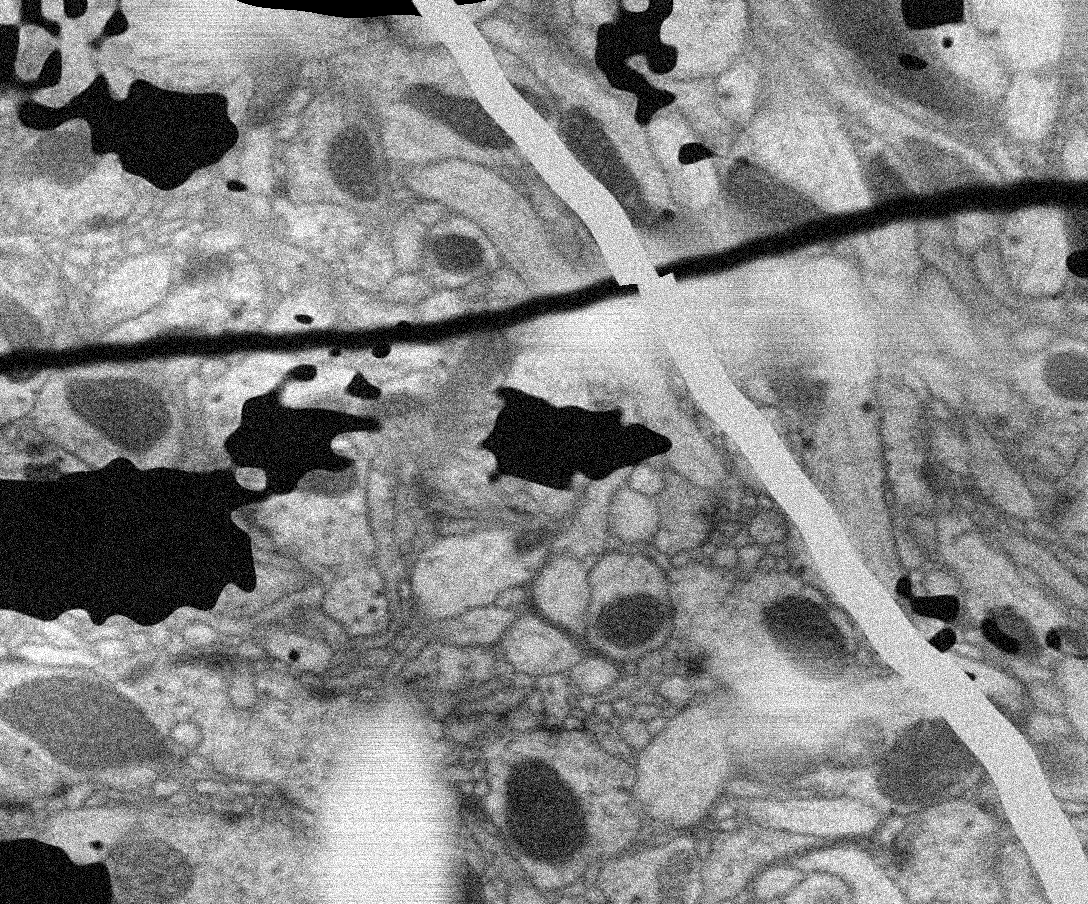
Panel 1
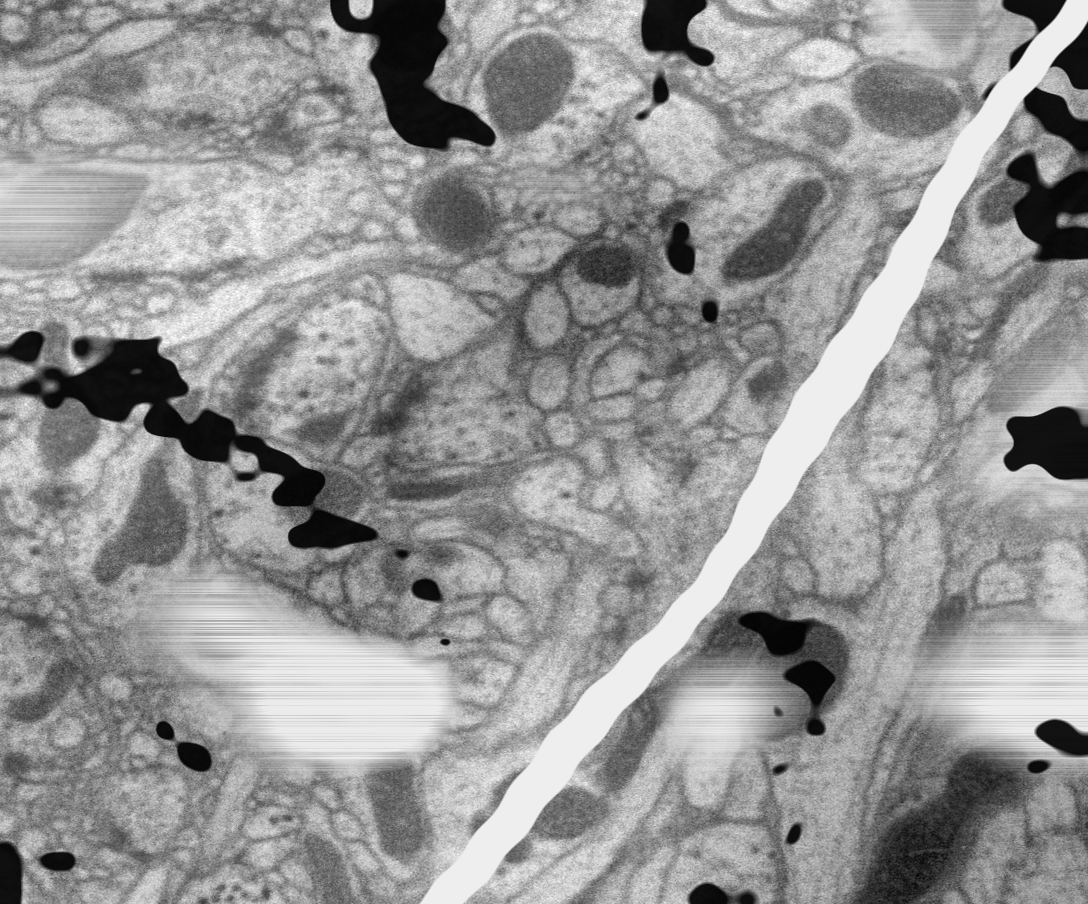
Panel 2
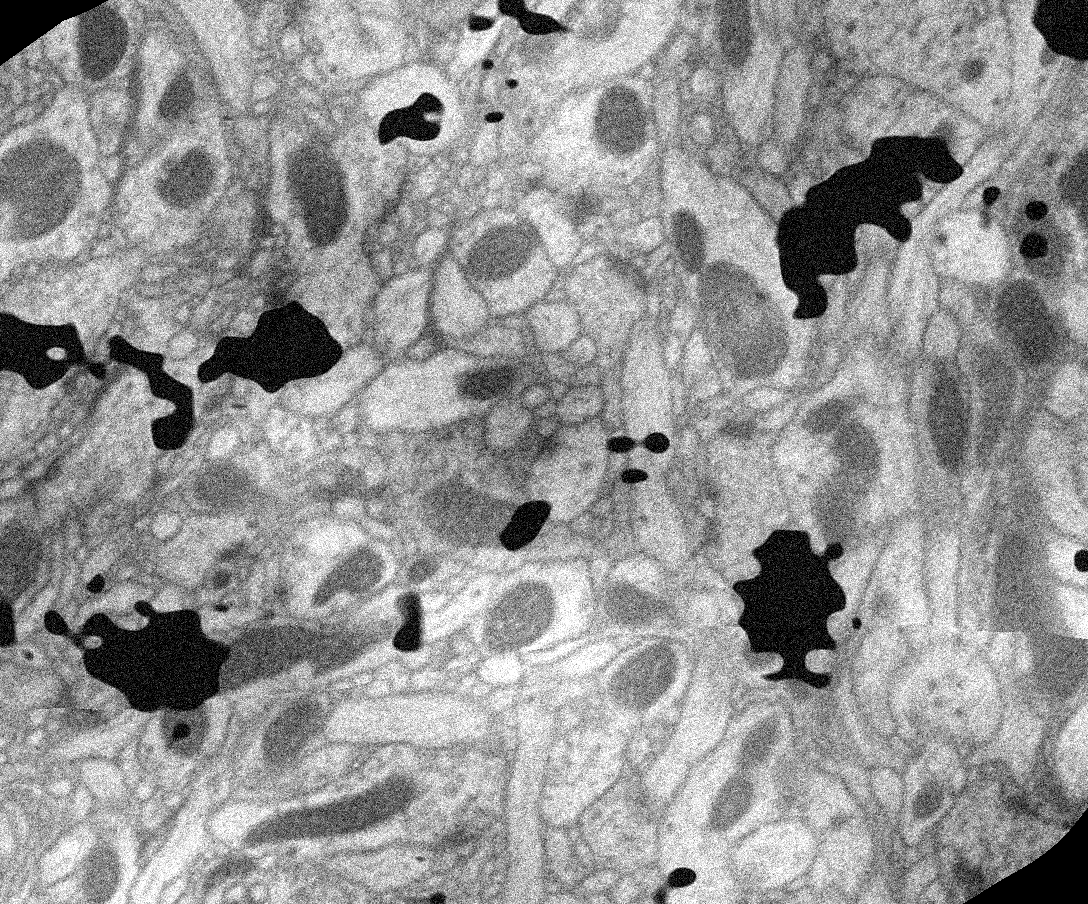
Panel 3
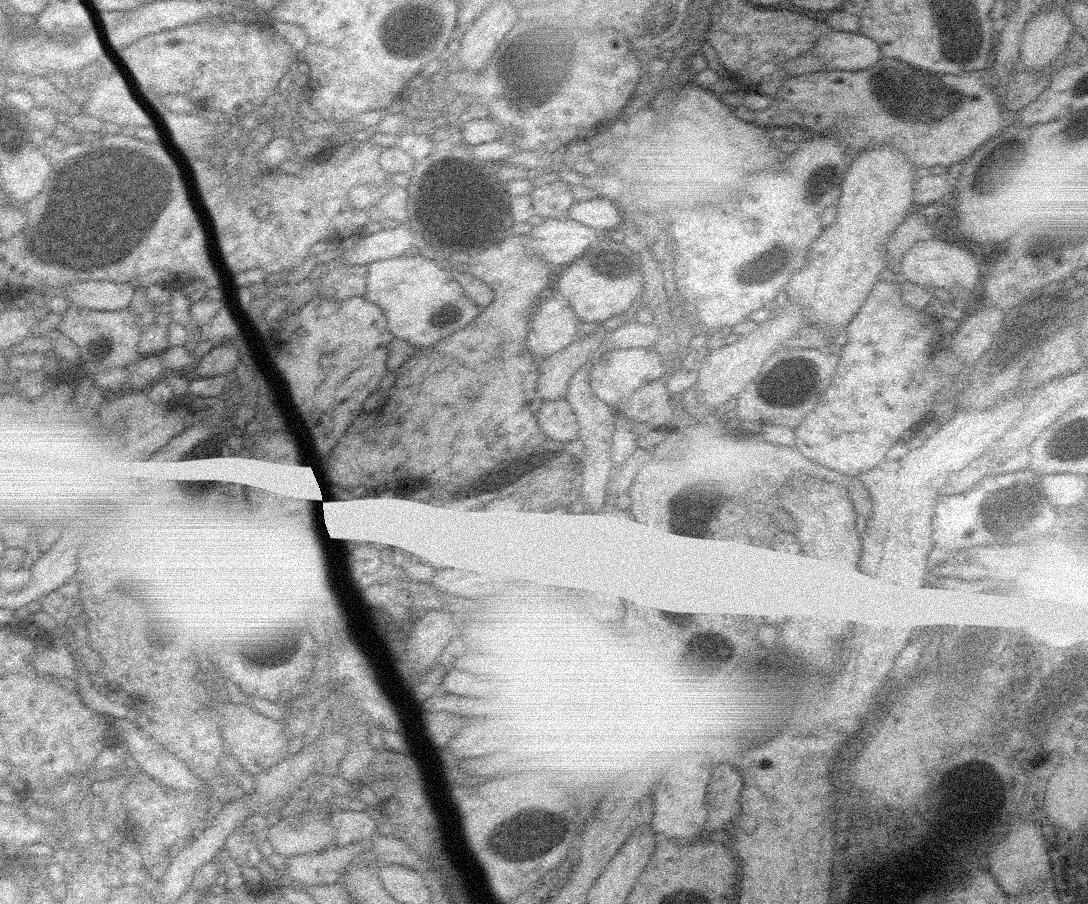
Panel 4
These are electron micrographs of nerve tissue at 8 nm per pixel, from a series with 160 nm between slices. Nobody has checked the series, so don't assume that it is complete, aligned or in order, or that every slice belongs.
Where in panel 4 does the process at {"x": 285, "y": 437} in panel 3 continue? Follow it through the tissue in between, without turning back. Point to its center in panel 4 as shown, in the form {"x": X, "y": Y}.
{"x": 325, "y": 362}

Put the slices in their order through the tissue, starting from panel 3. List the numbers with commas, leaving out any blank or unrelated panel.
3, 1, 2, 4

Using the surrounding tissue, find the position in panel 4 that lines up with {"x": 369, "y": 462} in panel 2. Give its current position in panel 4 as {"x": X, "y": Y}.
{"x": 365, "y": 469}

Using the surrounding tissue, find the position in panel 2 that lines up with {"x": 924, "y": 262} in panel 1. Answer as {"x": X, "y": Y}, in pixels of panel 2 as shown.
{"x": 939, "y": 568}

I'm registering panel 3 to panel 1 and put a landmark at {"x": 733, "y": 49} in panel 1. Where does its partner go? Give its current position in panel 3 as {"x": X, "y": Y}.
{"x": 952, "y": 639}

